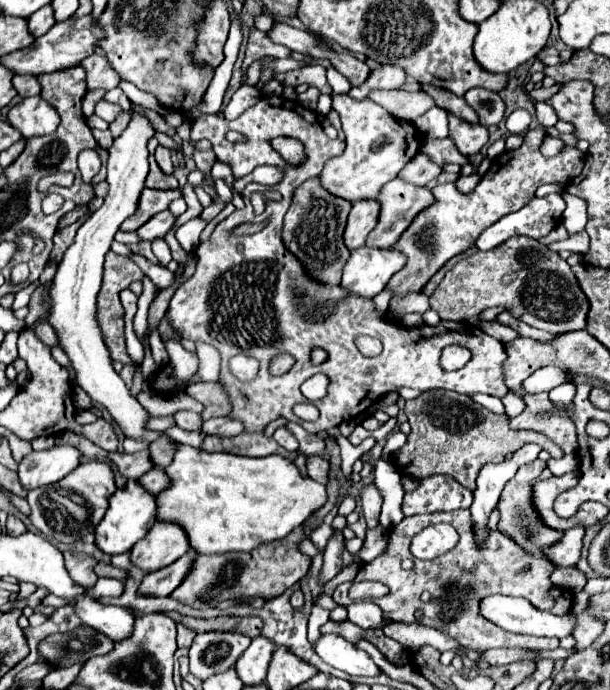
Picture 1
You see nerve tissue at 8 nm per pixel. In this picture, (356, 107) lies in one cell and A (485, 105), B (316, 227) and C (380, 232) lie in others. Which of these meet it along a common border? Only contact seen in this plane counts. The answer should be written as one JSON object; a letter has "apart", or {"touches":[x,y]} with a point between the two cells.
{"A":"apart","B":{"touches":[331,193]},"C":{"touches":[384,184]}}

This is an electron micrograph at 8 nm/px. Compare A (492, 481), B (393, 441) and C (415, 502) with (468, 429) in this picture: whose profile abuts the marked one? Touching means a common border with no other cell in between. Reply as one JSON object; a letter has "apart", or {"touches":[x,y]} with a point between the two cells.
{"A":{"touches":[483,467]},"B":{"touches":[400,446]},"C":{"touches":[451,478]}}

